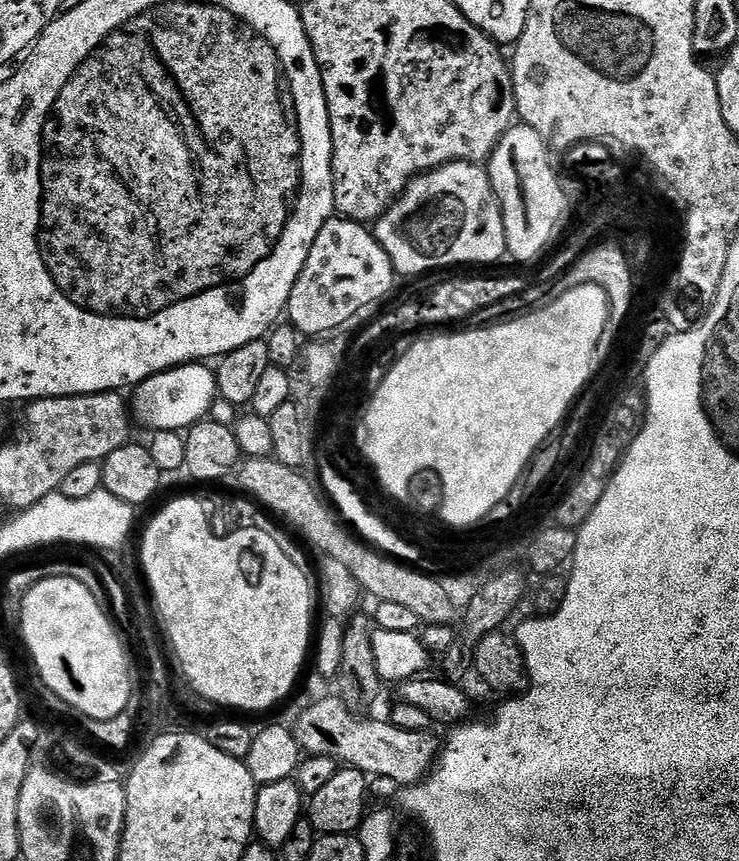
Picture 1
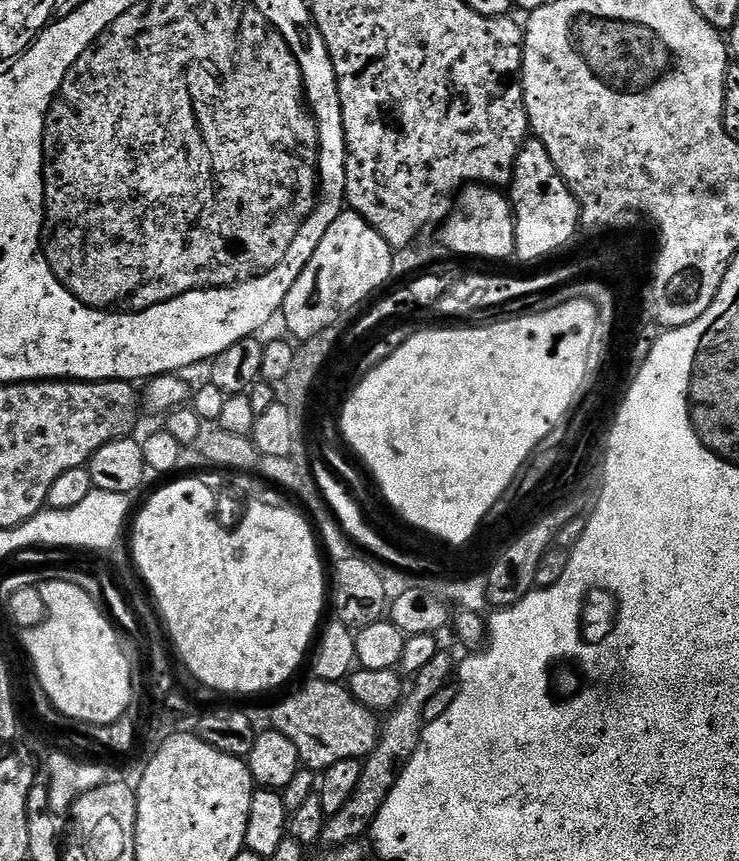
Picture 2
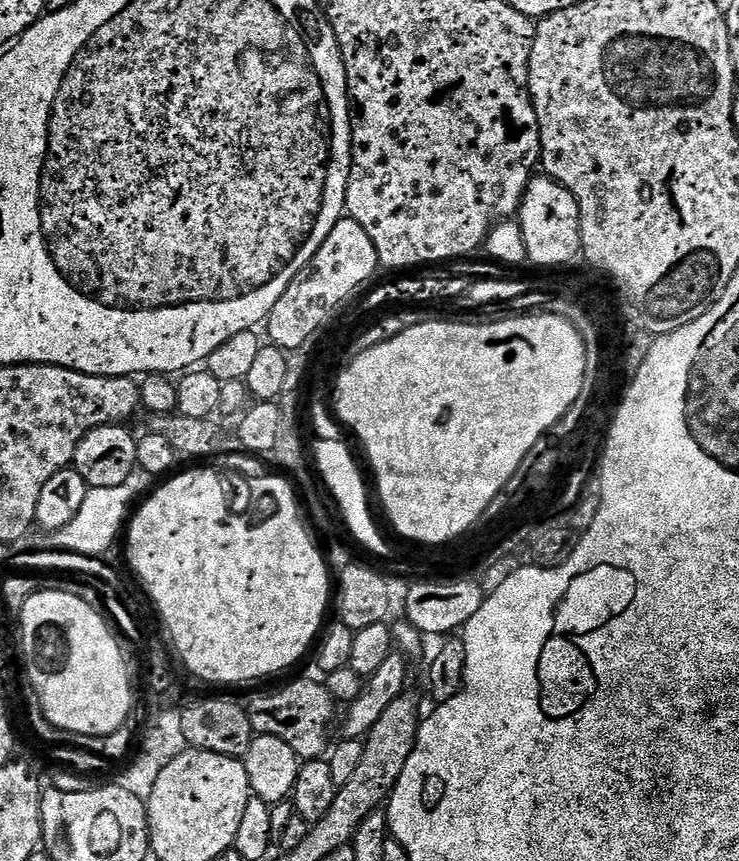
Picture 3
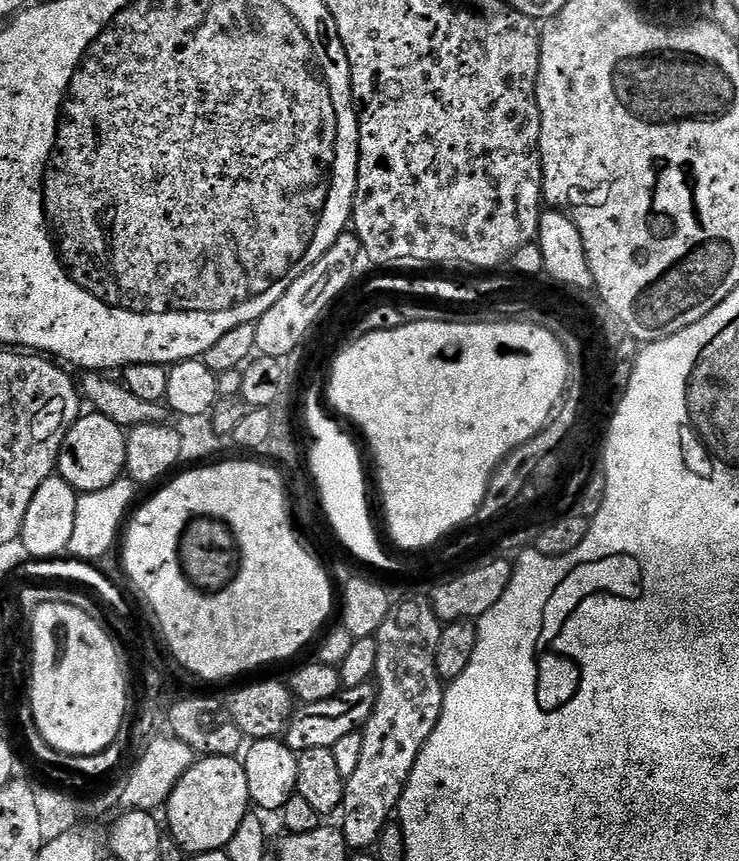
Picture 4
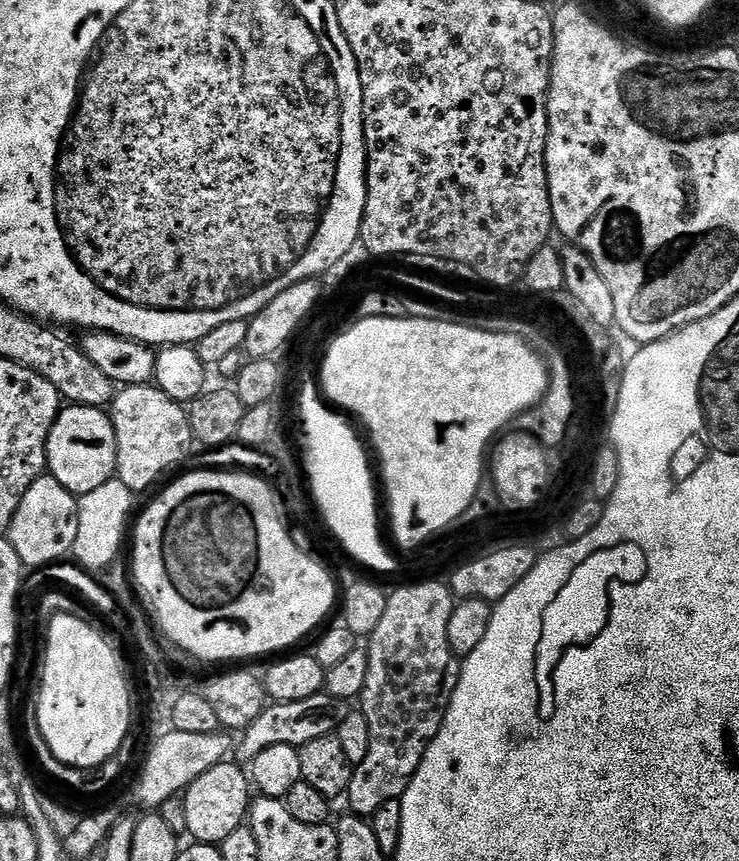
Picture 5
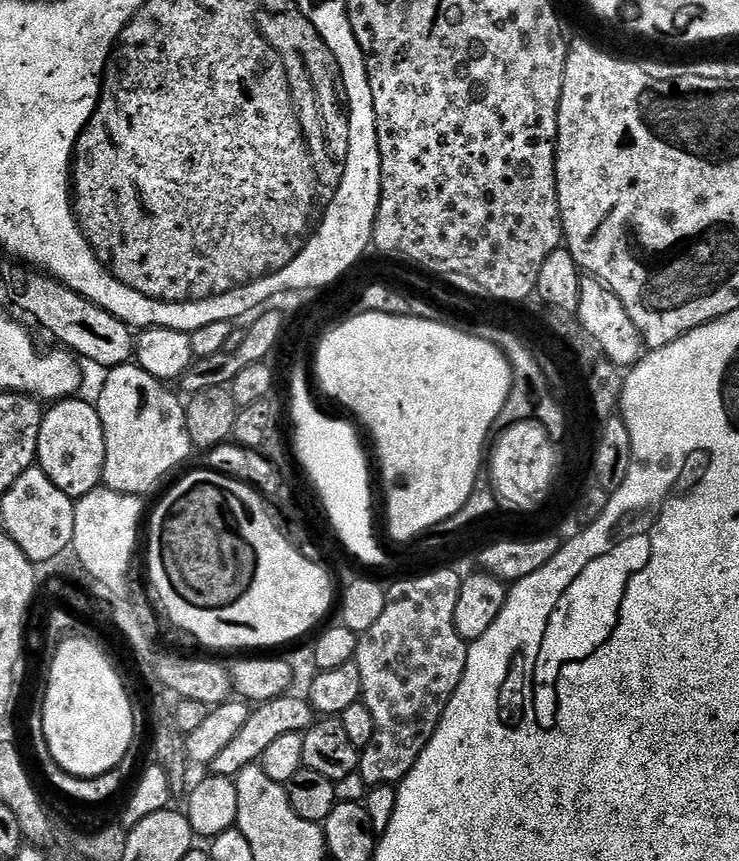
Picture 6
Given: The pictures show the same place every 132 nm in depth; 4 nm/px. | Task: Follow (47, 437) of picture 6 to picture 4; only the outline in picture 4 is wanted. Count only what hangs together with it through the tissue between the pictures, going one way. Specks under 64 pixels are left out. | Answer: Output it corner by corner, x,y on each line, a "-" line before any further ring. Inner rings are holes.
99,414
91,415
81,415
66,434
58,465
58,475
80,494
106,490
106,486
121,479
126,472
128,437
125,429
110,422
110,418

